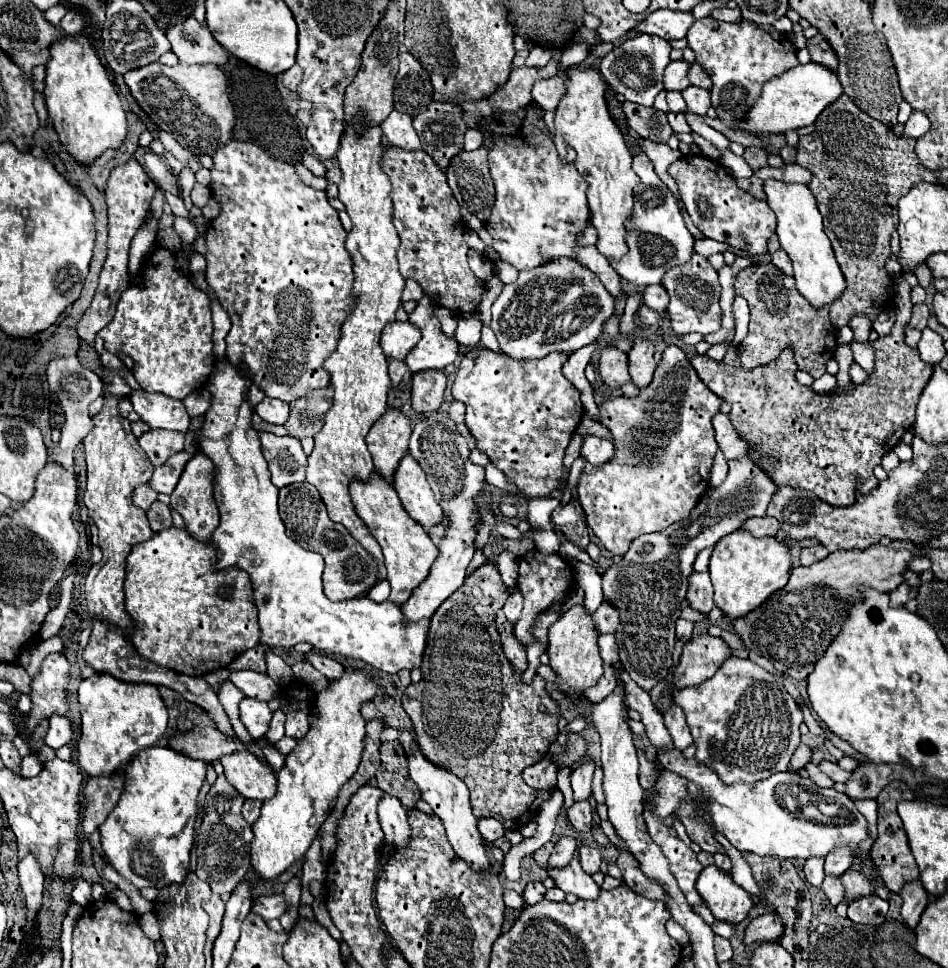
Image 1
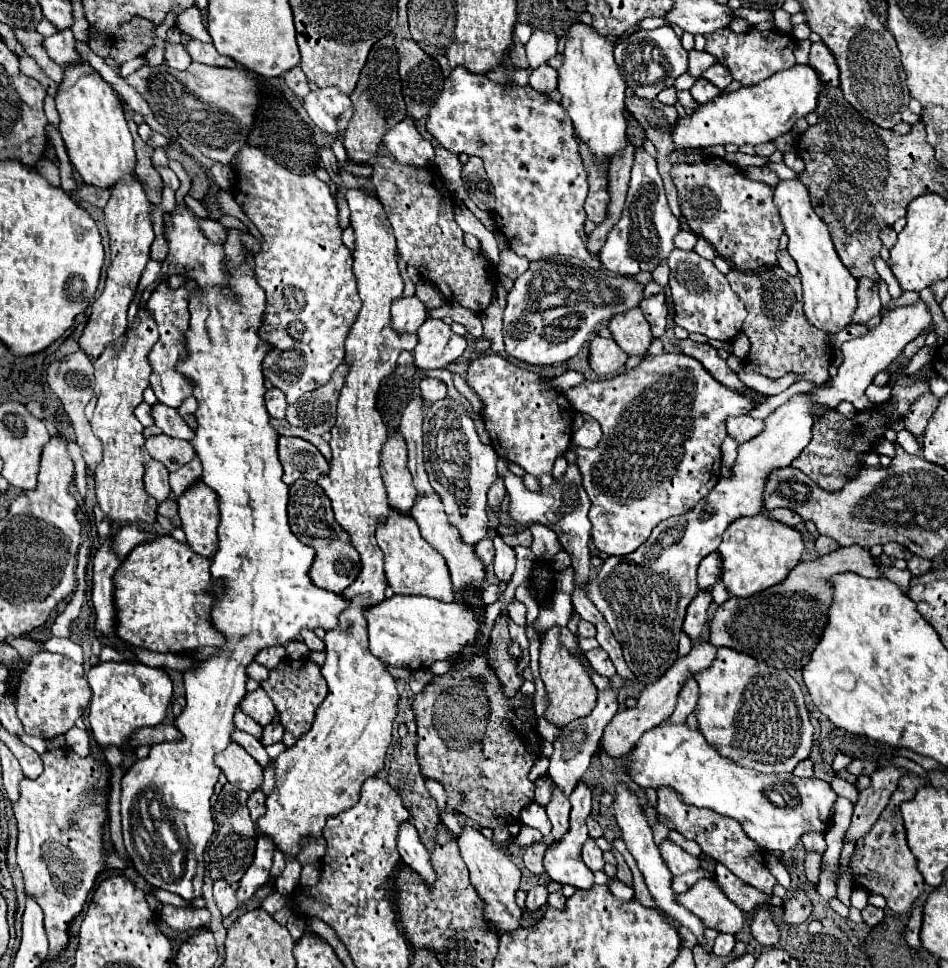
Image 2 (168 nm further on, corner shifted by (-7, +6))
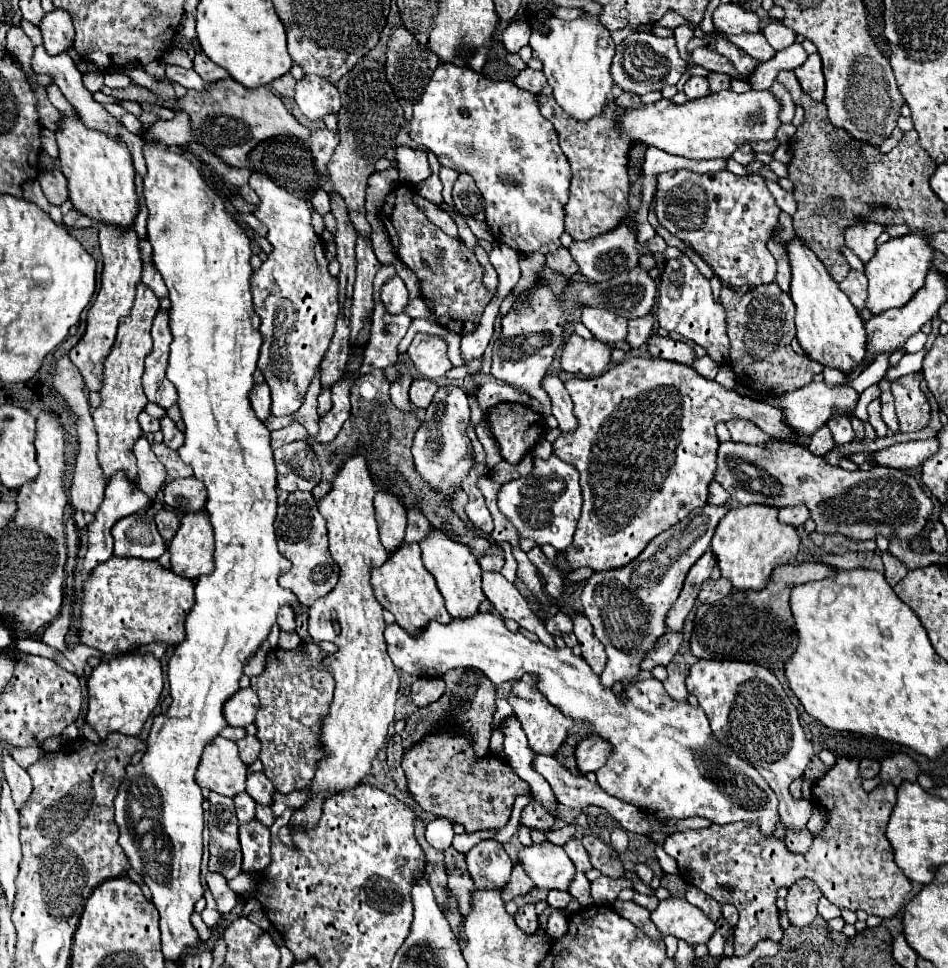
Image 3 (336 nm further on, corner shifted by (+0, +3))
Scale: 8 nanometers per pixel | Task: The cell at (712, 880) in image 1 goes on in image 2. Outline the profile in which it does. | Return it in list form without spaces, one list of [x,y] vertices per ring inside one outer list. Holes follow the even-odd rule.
[[[714,878],[700,880],[684,894],[678,894],[676,902],[698,916],[704,928],[736,934],[746,924],[746,916],[742,914],[742,910],[722,894]]]

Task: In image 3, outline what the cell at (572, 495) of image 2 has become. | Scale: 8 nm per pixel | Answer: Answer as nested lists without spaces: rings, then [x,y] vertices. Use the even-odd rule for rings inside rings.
[[[551,455],[547,461],[535,459],[535,469],[527,477],[509,481],[499,491],[499,511],[517,527],[519,537],[529,537],[537,545],[553,545],[565,551],[573,543],[575,525],[581,515],[581,487],[579,473],[573,465]]]

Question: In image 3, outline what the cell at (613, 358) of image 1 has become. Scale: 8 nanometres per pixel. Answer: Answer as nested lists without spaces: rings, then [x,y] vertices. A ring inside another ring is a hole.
[[[571,335],[563,355],[561,367],[569,373],[577,373],[583,377],[597,377],[607,371],[611,363],[611,347],[597,339],[583,339],[579,335]]]

